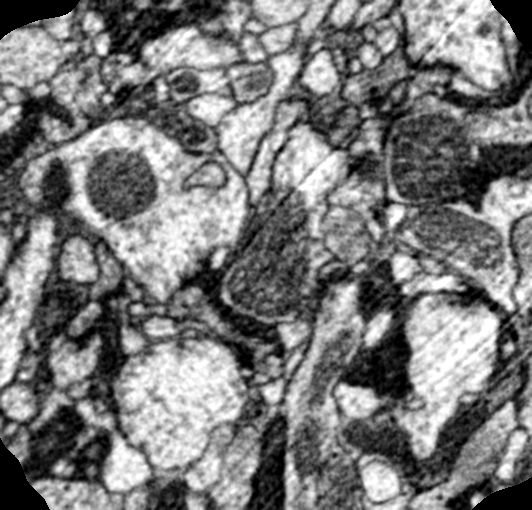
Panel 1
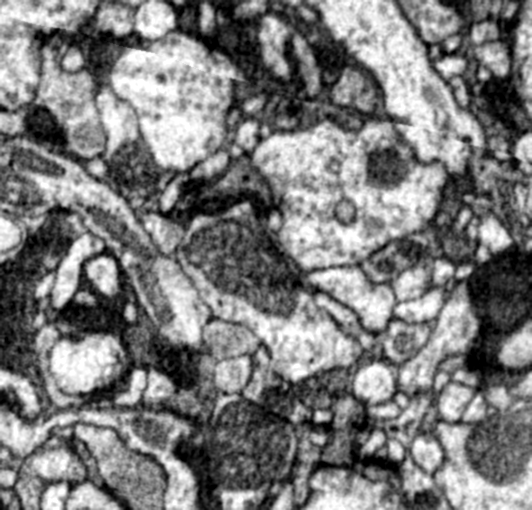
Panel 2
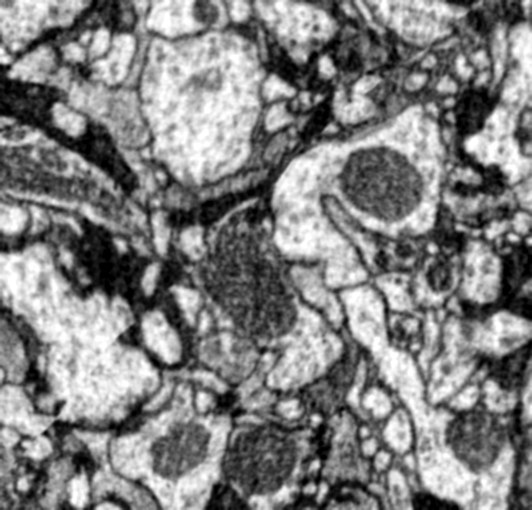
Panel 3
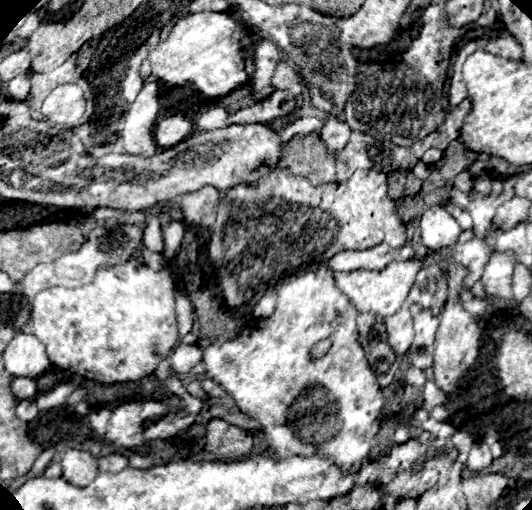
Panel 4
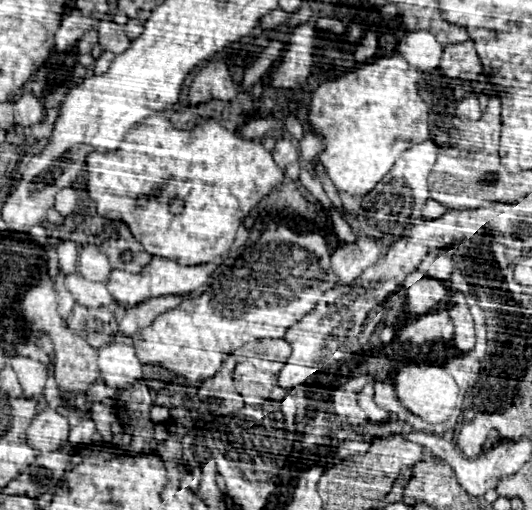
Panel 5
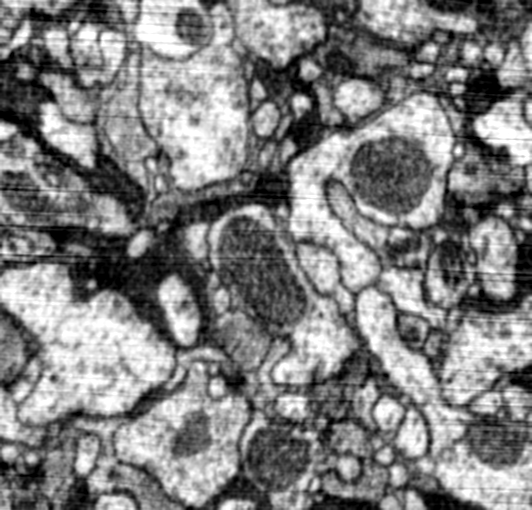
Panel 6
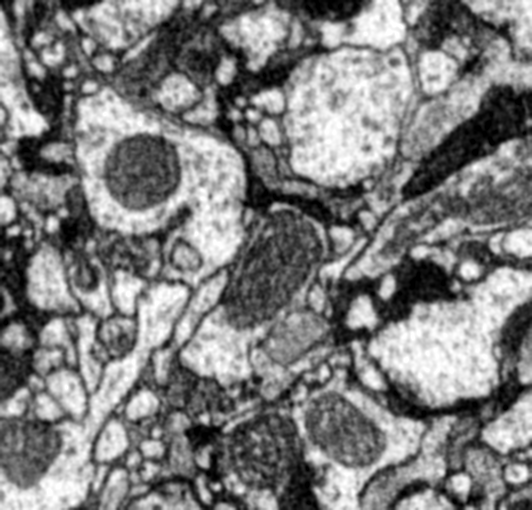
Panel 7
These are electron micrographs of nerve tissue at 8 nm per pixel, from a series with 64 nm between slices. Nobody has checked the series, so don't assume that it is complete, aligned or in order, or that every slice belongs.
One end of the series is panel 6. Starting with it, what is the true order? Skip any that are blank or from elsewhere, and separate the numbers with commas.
6, 3, 7, 1, 4, 2, 5

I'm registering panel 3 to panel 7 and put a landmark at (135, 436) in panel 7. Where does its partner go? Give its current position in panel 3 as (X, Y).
(380, 430)

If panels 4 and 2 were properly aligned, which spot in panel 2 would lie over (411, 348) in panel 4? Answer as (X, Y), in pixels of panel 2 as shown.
(425, 280)

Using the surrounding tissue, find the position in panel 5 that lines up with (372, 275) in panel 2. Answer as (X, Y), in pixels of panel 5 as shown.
(137, 265)

